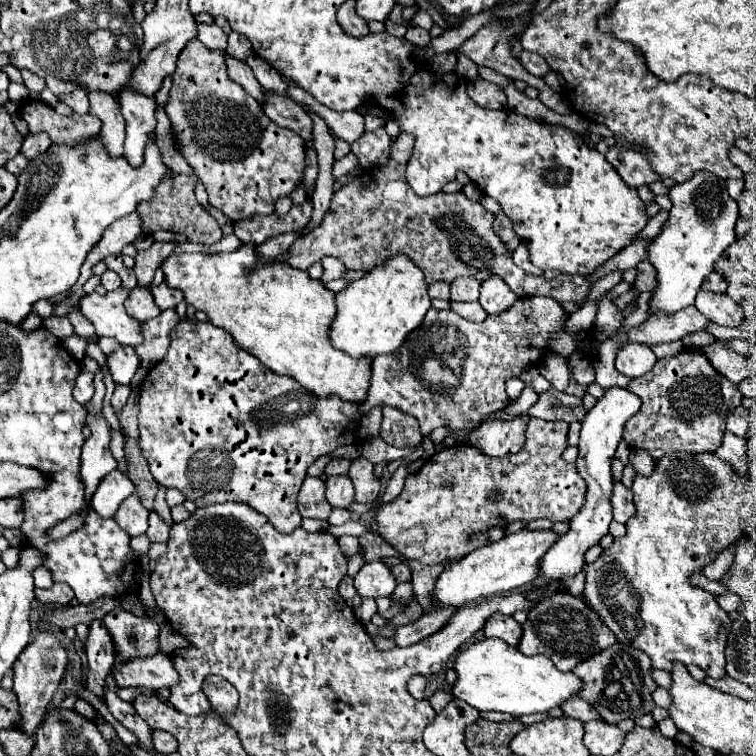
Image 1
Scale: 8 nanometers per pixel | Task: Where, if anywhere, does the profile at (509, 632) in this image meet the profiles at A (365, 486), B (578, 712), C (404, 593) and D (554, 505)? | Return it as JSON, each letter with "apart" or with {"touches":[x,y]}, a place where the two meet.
{"A":"apart","B":"apart","C":"apart","D":"apart"}

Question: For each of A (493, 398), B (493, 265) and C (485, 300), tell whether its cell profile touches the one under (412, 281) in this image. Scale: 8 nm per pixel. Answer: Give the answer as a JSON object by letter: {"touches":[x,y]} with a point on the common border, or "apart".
{"A":{"touches":[405,337]},"B":{"touches":[405,254]},"C":"apart"}

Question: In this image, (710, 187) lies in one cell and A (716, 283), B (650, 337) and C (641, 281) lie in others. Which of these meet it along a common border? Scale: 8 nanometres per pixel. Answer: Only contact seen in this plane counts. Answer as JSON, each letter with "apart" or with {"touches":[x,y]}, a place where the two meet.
{"A":{"touches":[705,277]},"B":{"touches":[674,312]},"C":{"touches":[655,273]}}

